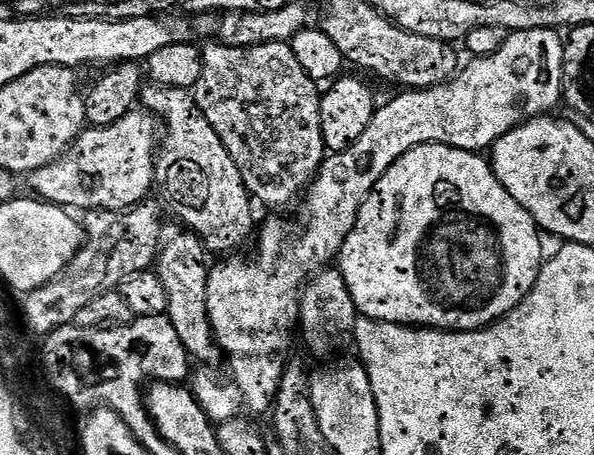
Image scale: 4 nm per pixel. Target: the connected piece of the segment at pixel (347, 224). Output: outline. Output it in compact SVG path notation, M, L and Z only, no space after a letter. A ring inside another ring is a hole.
M539 28L538 30L526 30L525 32L513 32L508 37L508 41L494 54L489 56L478 56L469 59L467 63L459 69L458 75L451 82L446 84L439 84L437 88L425 88L423 90L404 90L393 98L389 104L381 103L375 114L372 116L370 126L366 126L366 130L362 133L362 138L358 138L358 142L354 142L354 146L350 146L350 150L345 152L333 152L325 159L323 166L320 168L320 173L317 174L316 179L308 185L308 191L303 197L302 205L304 209L300 212L300 217L297 220L283 220L283 215L272 214L268 221L261 223L258 228L258 240L260 236L260 250L256 254L256 258L242 258L243 256L236 256L228 258L225 264L220 264L211 269L208 273L208 305L210 306L210 322L212 329L216 335L216 340L220 343L220 351L226 357L226 364L232 367L232 380L236 383L236 388L232 384L219 384L216 381L215 371L200 370L200 373L193 375L190 380L190 387L196 401L202 406L202 410L212 420L213 425L218 426L227 420L237 419L241 415L240 407L245 404L252 412L264 412L264 414L271 413L275 403L276 395L280 389L282 382L282 374L284 373L284 366L286 357L283 352L287 350L292 344L292 331L297 331L298 325L302 320L302 301L306 291L306 285L311 281L312 277L317 272L329 267L339 257L342 246L346 242L346 238L350 234L350 230L354 230L354 222L356 215L360 213L360 207L366 202L366 198L374 190L374 186L378 182L378 178L382 178L382 174L386 174L386 170L390 170L390 166L394 166L394 162L398 162L398 158L405 156L410 150L414 150L423 144L445 144L451 148L461 148L467 152L474 152L477 154L483 153L485 150L491 149L493 144L497 144L502 137L510 134L510 130L514 130L519 124L526 123L527 120L535 120L536 117L542 116L553 111L552 107L557 103L558 105L562 100L562 93L564 91L564 45L565 41L562 39L559 31L550 28Z

